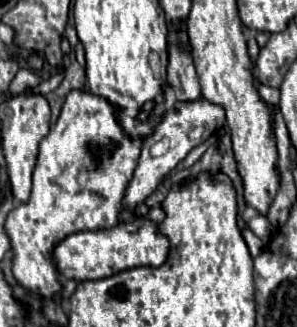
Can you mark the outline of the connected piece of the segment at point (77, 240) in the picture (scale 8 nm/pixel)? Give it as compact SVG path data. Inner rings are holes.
M139 219L133 223L119 223L113 229L81 231L81 233L67 235L63 241L59 241L53 247L51 259L61 277L87 281L87 279L105 279L119 271L141 267L141 265L159 267L165 263L167 251L169 251L169 241L159 233L157 225L151 221Z

